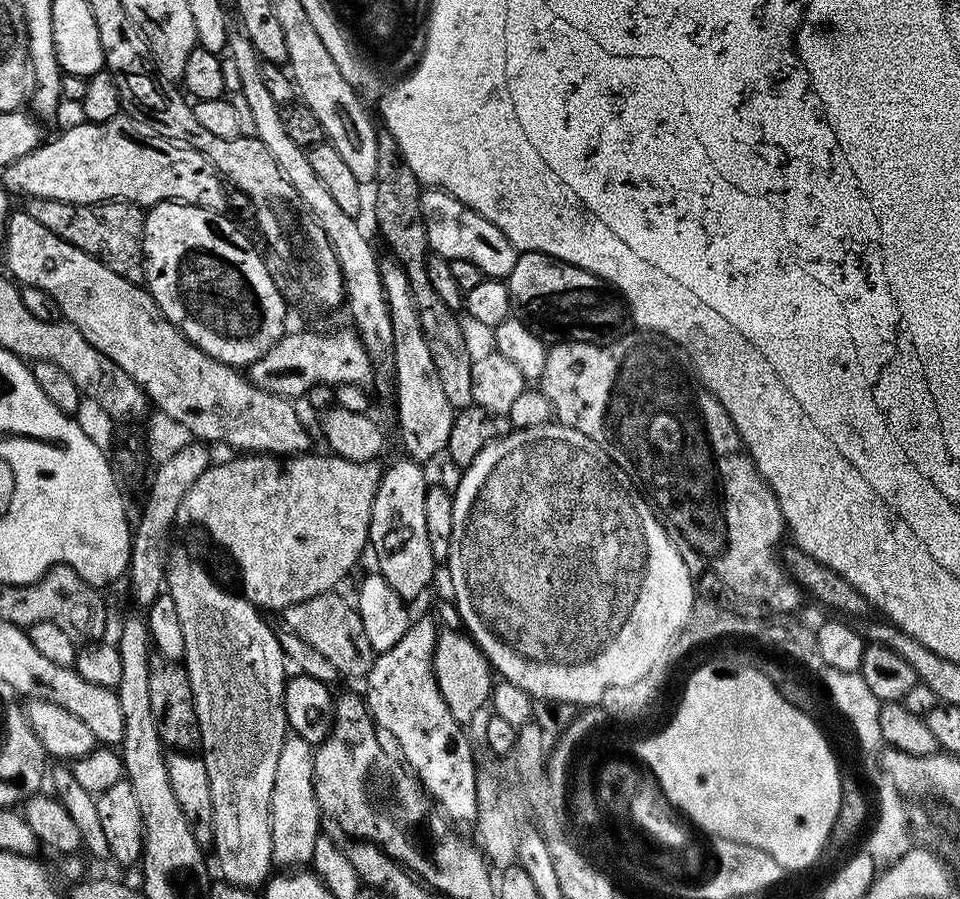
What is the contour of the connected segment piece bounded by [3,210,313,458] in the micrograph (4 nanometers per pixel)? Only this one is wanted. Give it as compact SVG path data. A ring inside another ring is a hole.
M27 210L13 211L3 232L7 275L21 285L29 284L38 286L38 290L46 290L46 294L50 294L50 298L54 298L54 302L60 307L61 317L73 324L82 338L86 338L86 342L94 346L94 350L102 350L102 354L106 354L110 362L126 370L126 374L130 374L130 378L134 378L134 382L138 382L140 389L147 394L149 401L159 411L182 422L197 441L211 442L213 445L229 444L232 448L241 448L239 451L244 454L275 454L280 458L307 453L313 447L312 440L296 413L296 404L291 399L259 389L243 371L231 364L223 364L221 360L215 360L197 344L191 344L164 317L147 287L126 282L122 274L114 274L114 270L98 262L98 258L70 246L70 242L58 238L58 234L50 234L46 226L30 218Z

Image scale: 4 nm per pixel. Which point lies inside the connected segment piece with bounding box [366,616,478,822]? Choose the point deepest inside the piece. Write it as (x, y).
(403, 697)

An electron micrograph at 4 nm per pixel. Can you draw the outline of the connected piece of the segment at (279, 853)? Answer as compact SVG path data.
M289 735L282 746L282 754L278 754L278 770L274 773L274 794L270 794L270 842L272 843L272 862L273 865L282 867L284 870L296 870L301 866L307 865L314 854L314 842L321 836L322 829L320 827L320 811L318 810L318 798L314 792L314 748L302 738Z

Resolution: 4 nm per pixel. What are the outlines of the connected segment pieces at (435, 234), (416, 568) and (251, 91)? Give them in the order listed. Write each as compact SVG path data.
M428 190L421 195L422 218L428 235L428 247L435 255L444 256L448 260L465 260L474 262L478 270L484 272L488 278L507 278L514 270L514 262L518 250L486 218L482 218L474 210L470 210L458 198L454 198L449 192Z
M401 458L385 467L377 486L377 496L374 498L373 517L366 521L368 526L368 542L371 551L376 551L378 574L394 586L394 590L405 602L413 602L424 592L424 587L432 580L438 568L438 562L430 550L430 538L426 534L426 494L430 480L424 477L425 470L421 465L409 458Z
M243 34L233 35L229 39L227 51L232 52L232 64L230 60L230 68L234 76L241 80L240 95L246 98L247 105L250 106L251 116L254 117L255 129L257 130L256 140L262 142L262 146L266 146L266 150L270 150L270 158L274 158L274 162L278 162L278 166L282 170L282 174L286 174L286 182L290 182L290 186L294 186L294 190L298 190L298 198L302 198L304 205L310 210L310 214L318 222L318 226L322 226L322 230L326 230L326 238L330 238L330 246L334 246L334 254L338 254L338 262L342 266L342 278L344 279L344 294L346 297L346 309L352 315L355 331L359 333L361 341L365 348L369 351L373 361L386 359L392 355L392 336L391 336L391 316L390 309L387 304L387 294L383 290L383 280L380 277L380 260L376 252L372 249L372 244L368 241L368 236L359 228L357 217L344 213L338 202L334 202L334 197L326 190L326 186L322 186L318 174L314 174L314 169L310 167L310 158L307 151L298 146L298 142L290 139L290 134L286 134L286 126L282 126L282 114L280 113L281 105L274 102L270 90L266 87L266 78L262 78L261 58L254 50L254 46Z

